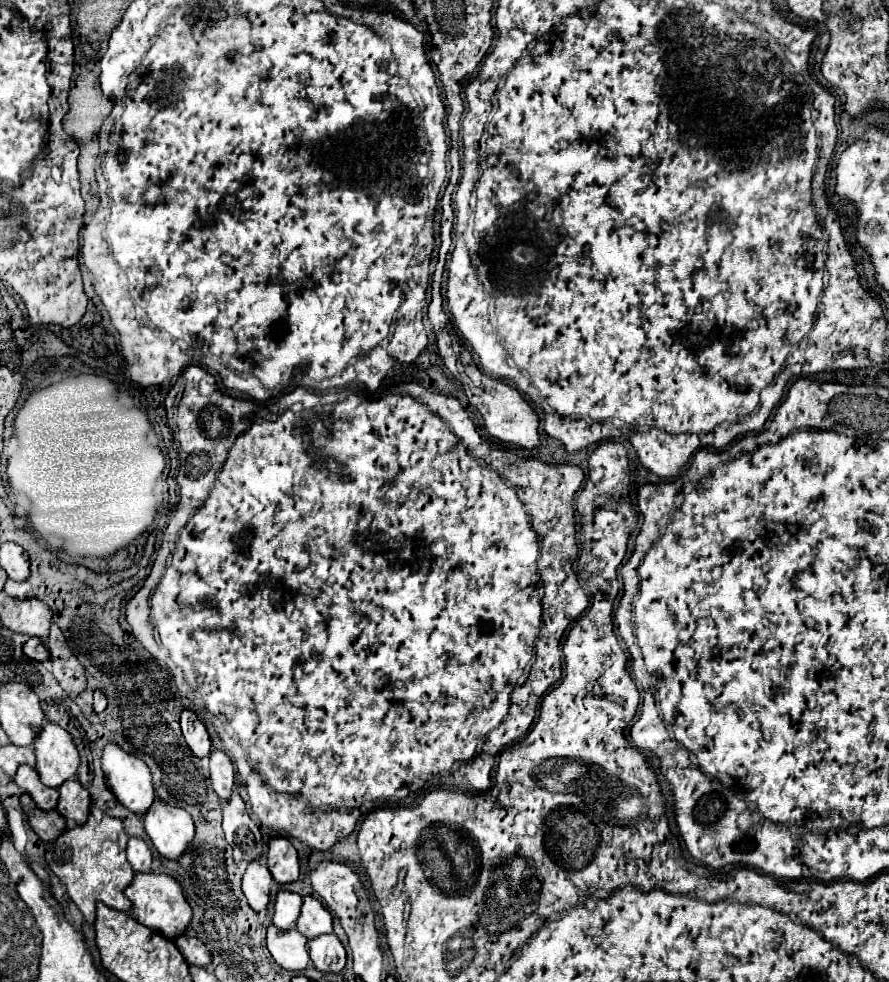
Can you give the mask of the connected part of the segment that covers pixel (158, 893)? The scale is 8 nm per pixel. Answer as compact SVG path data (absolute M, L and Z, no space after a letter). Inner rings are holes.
M136 874L136 880L126 888L126 896L134 904L132 916L140 924L152 928L154 932L160 932L162 936L168 936L170 940L182 936L192 920L192 908L182 894L182 886L168 874Z

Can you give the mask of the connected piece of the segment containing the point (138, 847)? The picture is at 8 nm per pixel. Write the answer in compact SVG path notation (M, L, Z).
M142 838L128 840L128 862L136 872L150 872L152 868L152 852Z

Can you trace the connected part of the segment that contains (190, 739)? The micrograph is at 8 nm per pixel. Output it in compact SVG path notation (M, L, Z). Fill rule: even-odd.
M182 710L180 724L182 724L182 734L186 738L186 744L190 746L190 750L194 752L194 756L198 756L198 758L208 756L210 750L212 750L210 734L208 734L206 726L202 724L202 720L196 716L196 712Z

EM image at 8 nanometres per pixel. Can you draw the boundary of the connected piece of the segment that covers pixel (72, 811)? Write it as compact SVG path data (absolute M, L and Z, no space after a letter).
M68 780L60 786L60 802L58 802L58 812L70 822L70 824L84 824L90 814L90 792L82 788L78 780Z

